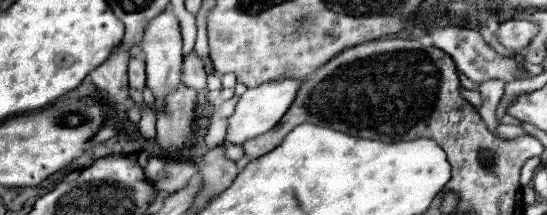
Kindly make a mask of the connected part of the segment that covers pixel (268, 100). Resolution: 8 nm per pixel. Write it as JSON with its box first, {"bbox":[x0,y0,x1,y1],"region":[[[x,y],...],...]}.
{"bbox":[225,80,301,146],"region":[[[273,80],[273,82],[267,82],[267,84],[261,84],[257,88],[247,90],[241,96],[241,100],[237,102],[235,112],[227,120],[225,142],[233,144],[233,146],[241,146],[243,142],[257,138],[257,136],[265,134],[267,130],[271,130],[281,120],[281,116],[287,112],[299,86],[301,86],[301,82],[295,82],[295,80]]]}

